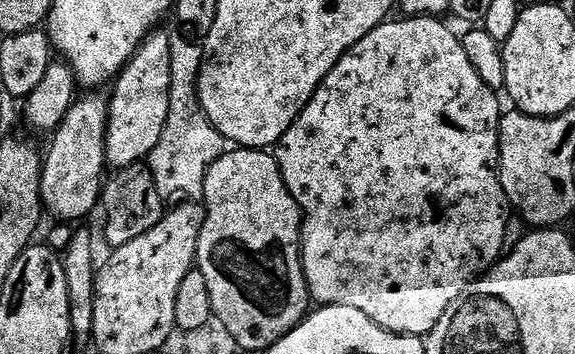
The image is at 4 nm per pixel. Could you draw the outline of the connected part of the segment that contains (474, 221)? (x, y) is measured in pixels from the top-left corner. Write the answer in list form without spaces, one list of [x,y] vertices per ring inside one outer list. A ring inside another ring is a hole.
[[[411,16],[401,18],[402,20],[394,19],[387,19],[386,23],[380,25],[376,30],[372,30],[372,34],[368,34],[360,42],[356,42],[356,46],[352,46],[352,50],[348,50],[344,54],[344,58],[340,58],[340,62],[336,62],[336,66],[332,66],[328,78],[324,78],[324,82],[318,87],[316,94],[312,94],[308,106],[304,106],[304,110],[296,118],[296,122],[292,122],[290,129],[278,139],[273,153],[278,160],[280,174],[284,174],[284,182],[288,186],[292,198],[296,198],[296,202],[302,211],[302,269],[304,270],[306,285],[310,291],[311,301],[318,306],[324,304],[350,305],[358,310],[364,310],[364,314],[368,314],[368,318],[372,318],[372,322],[376,322],[393,332],[404,332],[409,336],[425,338],[436,326],[436,322],[440,322],[440,318],[444,318],[444,310],[448,310],[448,306],[452,306],[452,302],[456,302],[456,298],[460,298],[460,294],[466,289],[472,277],[481,276],[483,272],[497,264],[507,247],[506,212],[508,213],[508,205],[504,194],[504,186],[500,182],[500,174],[498,173],[498,126],[504,115],[504,108],[498,105],[499,93],[494,92],[488,86],[484,86],[480,74],[476,74],[472,62],[468,62],[468,54],[464,54],[464,46],[459,33],[457,31],[454,33],[448,25],[442,24],[446,22],[432,16]]]

